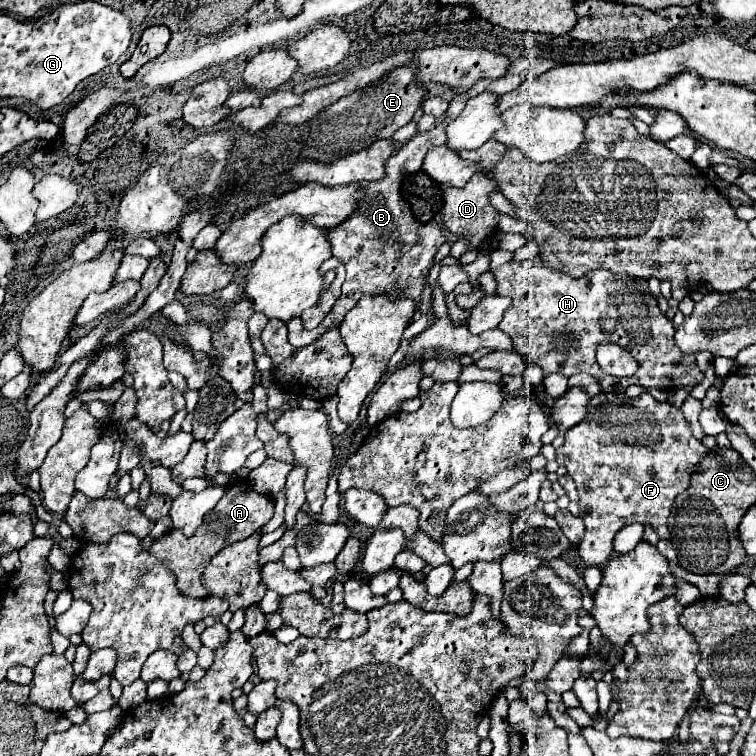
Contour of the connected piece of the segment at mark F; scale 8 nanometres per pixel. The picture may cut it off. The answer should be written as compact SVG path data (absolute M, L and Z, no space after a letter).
M648 391L632 399L628 399L626 395L616 395L606 401L598 397L590 399L586 419L566 431L566 441L556 451L556 461L558 465L566 467L568 475L574 479L580 495L580 505L584 509L580 513L580 519L586 525L586 533L582 543L578 545L580 559L586 565L602 567L612 555L612 539L616 531L630 523L650 523L658 531L660 538L672 543L666 520L672 503L676 495L688 487L690 473L708 453L710 449L706 449L700 441L694 439L692 425L684 419L682 409L668 401L656 401Z

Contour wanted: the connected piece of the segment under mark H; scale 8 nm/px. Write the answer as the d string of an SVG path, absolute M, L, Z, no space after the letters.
M540 257L526 259L526 261L510 261L504 263L494 271L494 279L498 283L498 295L506 295L512 299L512 305L506 309L500 329L510 335L514 343L514 351L524 359L528 365L530 361L538 363L544 369L544 375L550 373L562 373L566 377L580 371L580 367L590 365L594 361L594 353L598 343L618 343L620 347L626 347L628 351L634 351L634 357L638 359L640 367L636 375L632 377L610 377L604 375L598 379L602 391L614 391L624 393L628 385L642 385L646 389L660 387L660 389L676 389L686 387L690 383L700 383L704 373L696 365L696 357L682 353L674 343L674 323L666 319L666 315L658 309L656 299L648 291L646 279L634 279L630 275L616 275L610 271L588 271L580 279L572 279L570 275L552 271L546 263L542 263Z

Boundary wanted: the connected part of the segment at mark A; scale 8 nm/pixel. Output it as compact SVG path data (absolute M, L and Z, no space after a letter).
M232 483L226 487L226 491L224 491L222 499L216 503L216 507L206 513L206 519L204 519L202 527L196 531L196 535L184 537L178 531L170 531L164 537L160 537L158 541L154 541L148 551L156 559L160 559L166 569L170 569L174 573L178 591L186 593L188 597L204 597L206 589L200 583L200 575L202 575L204 567L208 565L208 561L212 559L212 555L216 555L222 547L242 541L242 539L250 537L252 533L256 533L262 525L266 525L272 519L272 515L274 515L274 499L272 497L256 493L248 483Z

